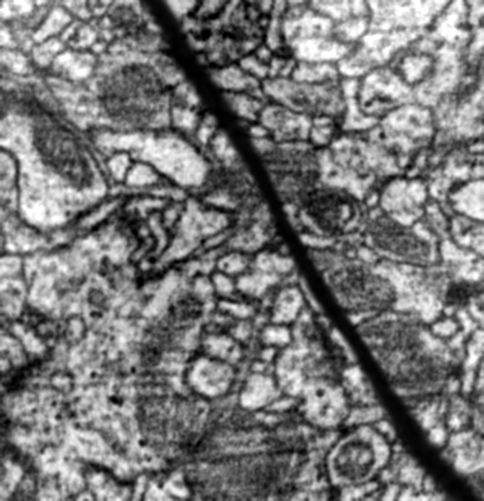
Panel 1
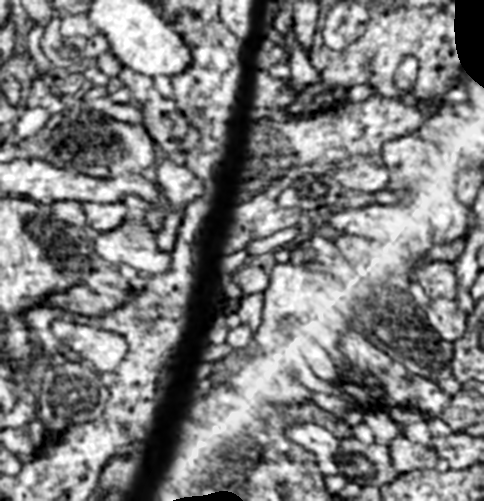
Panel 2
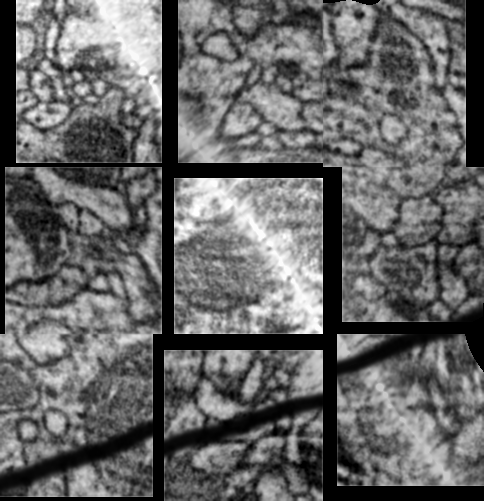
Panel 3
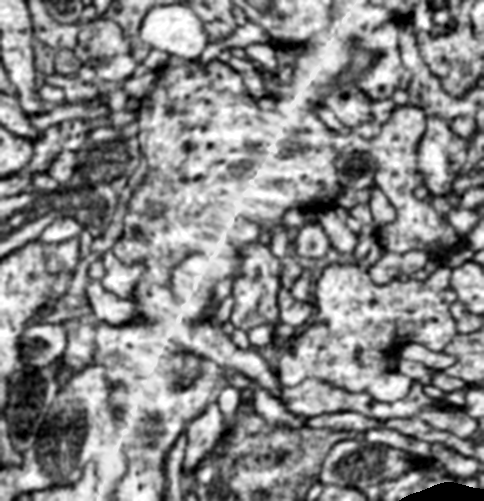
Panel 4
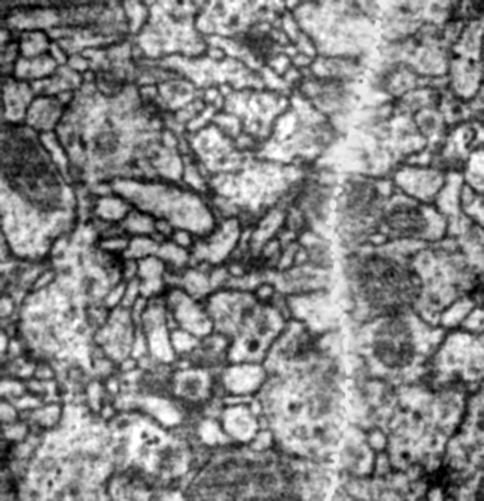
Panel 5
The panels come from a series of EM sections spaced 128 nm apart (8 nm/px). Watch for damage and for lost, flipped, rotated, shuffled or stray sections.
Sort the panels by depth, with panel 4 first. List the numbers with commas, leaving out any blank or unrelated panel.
4, 2, 3, 1, 5

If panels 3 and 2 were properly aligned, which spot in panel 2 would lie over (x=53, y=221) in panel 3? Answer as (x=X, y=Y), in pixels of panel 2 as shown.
(x=57, y=222)

